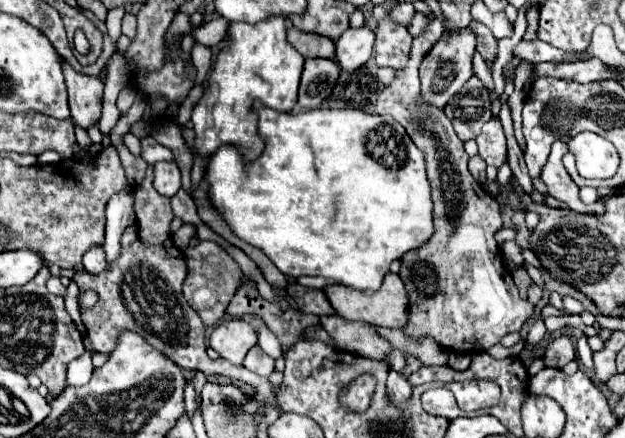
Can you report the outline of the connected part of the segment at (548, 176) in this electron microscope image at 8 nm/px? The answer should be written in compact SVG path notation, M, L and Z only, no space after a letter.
M555 141L553 143L553 149L551 149L551 155L549 155L549 161L547 165L543 167L541 171L541 181L545 183L547 187L547 193L559 201L565 201L569 209L573 211L589 211L589 213L601 213L603 207L601 203L593 203L593 205L583 205L579 201L579 187L573 183L573 179L569 177L567 169L563 167L563 155L567 153L567 143L561 143L561 141Z

